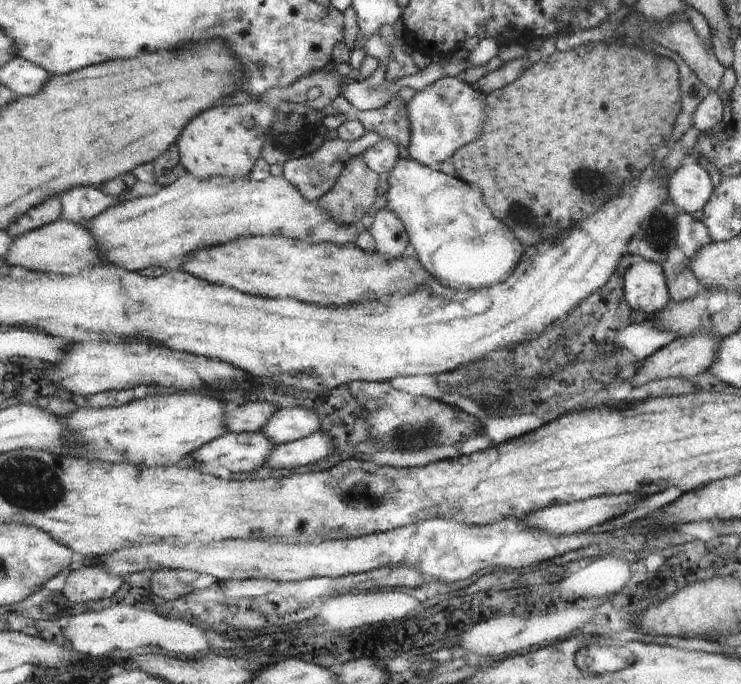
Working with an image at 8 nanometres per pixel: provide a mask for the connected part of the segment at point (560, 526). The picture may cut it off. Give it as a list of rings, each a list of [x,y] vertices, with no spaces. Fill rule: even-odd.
[[[620,493],[619,495],[602,495],[591,499],[584,499],[575,503],[555,504],[544,507],[540,511],[534,511],[522,520],[527,525],[543,528],[546,532],[555,535],[580,534],[596,526],[604,525],[620,518],[624,512],[632,510],[636,502],[646,499],[636,493]]]

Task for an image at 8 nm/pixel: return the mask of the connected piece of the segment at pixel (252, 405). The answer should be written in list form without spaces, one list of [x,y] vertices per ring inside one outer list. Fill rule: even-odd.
[[[244,402],[242,405],[230,404],[224,413],[223,423],[228,433],[255,433],[263,430],[268,419],[278,409],[273,403]]]

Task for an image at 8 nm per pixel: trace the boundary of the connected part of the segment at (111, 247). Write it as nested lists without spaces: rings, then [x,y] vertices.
[[[186,172],[178,182],[155,195],[109,208],[93,220],[90,230],[101,242],[109,262],[142,272],[150,266],[179,271],[186,258],[212,245],[256,235],[278,235],[308,244],[354,243],[362,226],[338,224],[324,209],[308,202],[283,176],[270,174],[263,181],[240,177],[200,180]]]

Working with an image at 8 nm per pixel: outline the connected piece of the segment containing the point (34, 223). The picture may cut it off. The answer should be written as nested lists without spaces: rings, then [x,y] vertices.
[[[51,196],[44,204],[32,208],[26,215],[21,216],[20,220],[10,228],[7,232],[13,239],[28,234],[29,232],[46,227],[49,224],[58,222],[62,218],[64,206],[62,200],[58,196]]]

